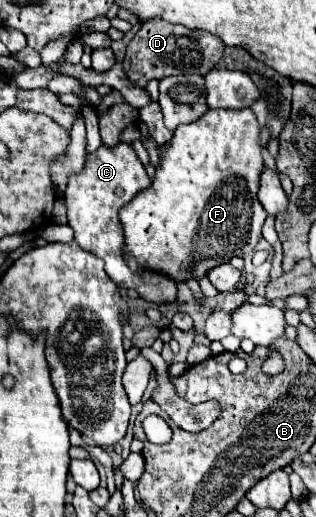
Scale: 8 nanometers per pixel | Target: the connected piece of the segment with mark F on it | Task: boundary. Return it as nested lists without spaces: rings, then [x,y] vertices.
[[[210,109],[198,121],[180,125],[160,157],[152,185],[142,189],[118,213],[124,229],[122,249],[132,271],[138,273],[148,269],[176,283],[186,283],[188,279],[206,277],[210,269],[228,263],[234,255],[244,257],[252,253],[262,239],[262,225],[266,219],[266,211],[256,197],[262,167],[260,125],[252,109]]]

